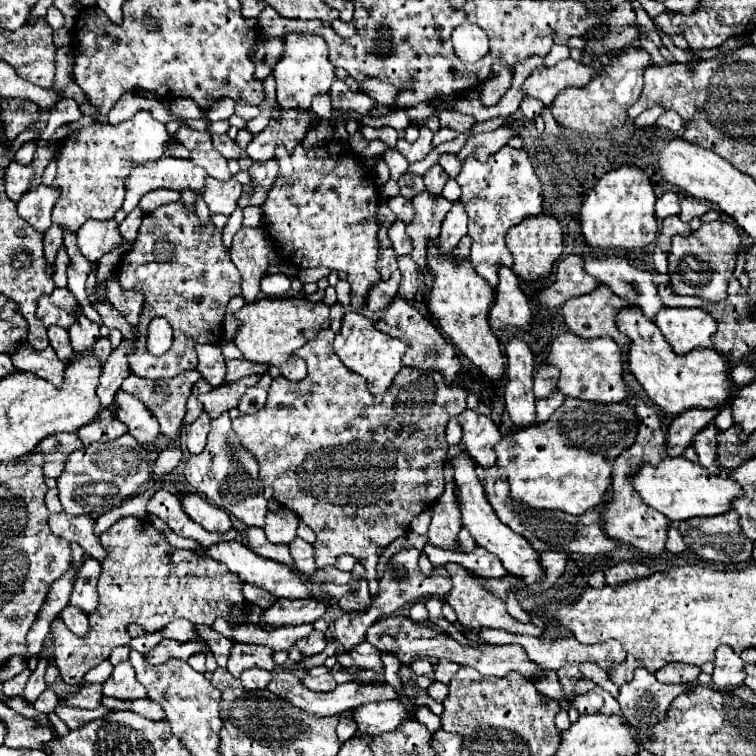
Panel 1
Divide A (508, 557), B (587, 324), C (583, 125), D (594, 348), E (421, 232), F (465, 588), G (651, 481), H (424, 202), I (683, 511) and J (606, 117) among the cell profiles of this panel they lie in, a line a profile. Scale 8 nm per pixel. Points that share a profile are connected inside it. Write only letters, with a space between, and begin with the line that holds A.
A
B
C J
D
E H
F
G I

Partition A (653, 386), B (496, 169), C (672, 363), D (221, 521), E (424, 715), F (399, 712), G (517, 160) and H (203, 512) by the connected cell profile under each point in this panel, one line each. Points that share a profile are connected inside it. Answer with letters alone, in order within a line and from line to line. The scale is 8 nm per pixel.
A C
B G
D H
E
F

